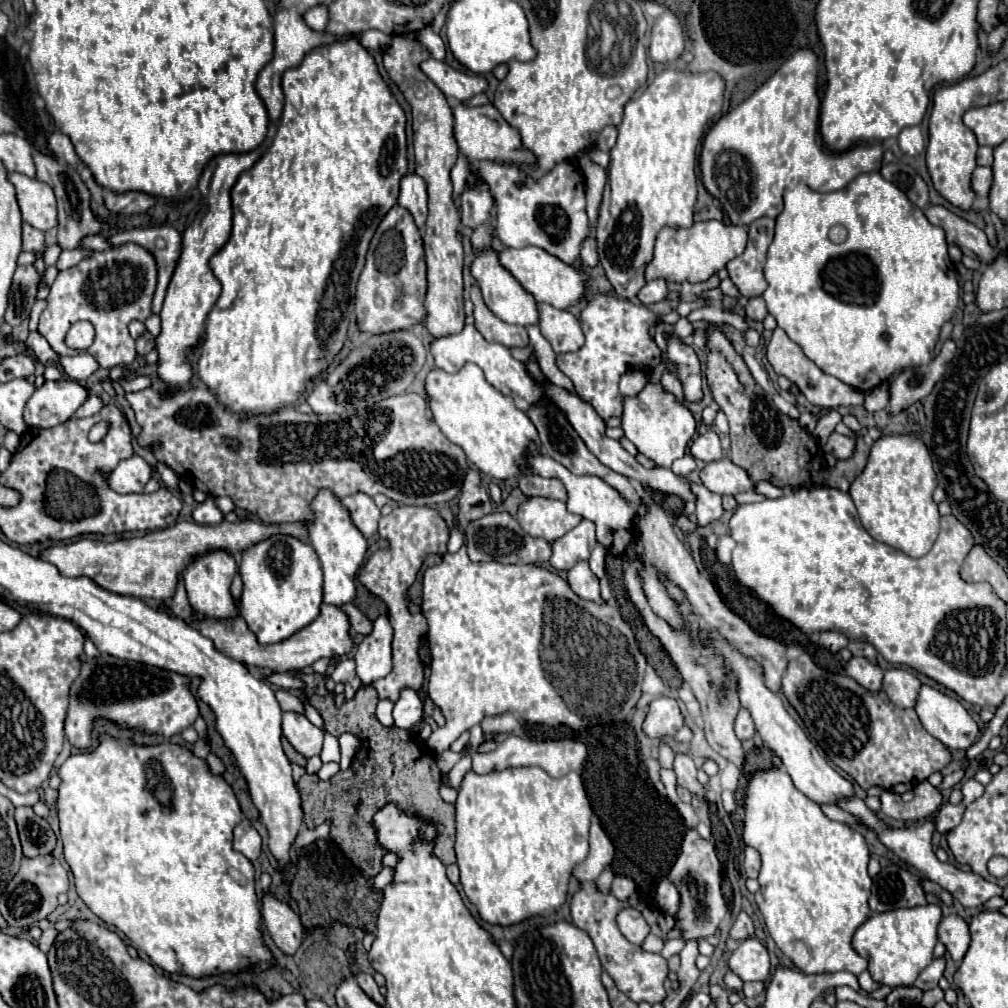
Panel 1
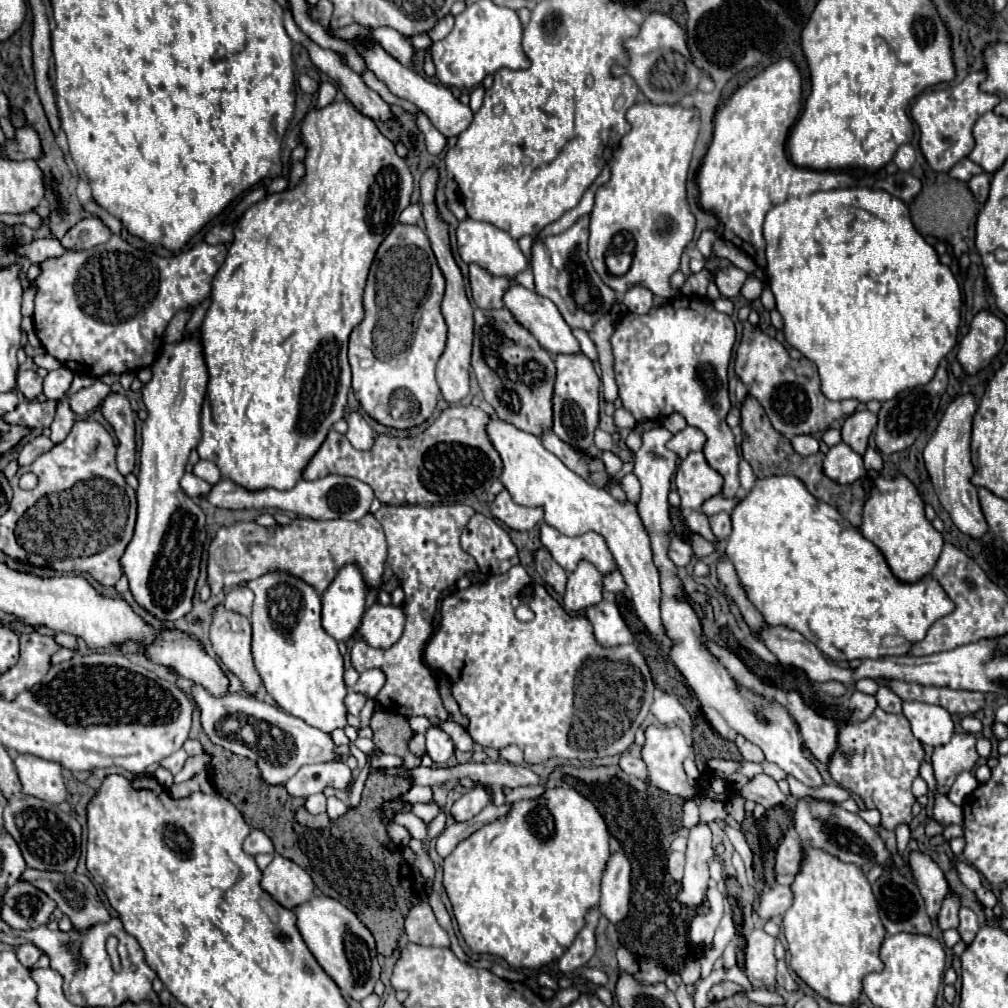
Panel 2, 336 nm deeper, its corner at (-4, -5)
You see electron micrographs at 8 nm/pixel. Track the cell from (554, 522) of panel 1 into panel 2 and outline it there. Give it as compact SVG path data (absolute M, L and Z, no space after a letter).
M540 525L540 541L542 545L552 553L554 561L564 567L568 573L576 569L576 563L580 559L586 559L594 563L594 567L606 575L616 569L616 561L604 541L602 535L588 531L578 537L566 537L558 529L552 529L552 525Z

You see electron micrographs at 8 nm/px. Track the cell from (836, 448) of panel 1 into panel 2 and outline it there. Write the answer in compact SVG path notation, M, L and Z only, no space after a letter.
M838 443L830 447L824 459L824 473L836 483L842 483L842 485L854 483L858 477L864 475L862 455L856 453L852 447Z

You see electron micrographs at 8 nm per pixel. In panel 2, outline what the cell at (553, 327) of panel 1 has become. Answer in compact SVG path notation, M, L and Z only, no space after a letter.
M584 353L558 355L556 357L556 385L554 385L554 427L552 431L572 447L598 457L594 447L594 429L598 427L598 403L600 403L600 377L592 361Z

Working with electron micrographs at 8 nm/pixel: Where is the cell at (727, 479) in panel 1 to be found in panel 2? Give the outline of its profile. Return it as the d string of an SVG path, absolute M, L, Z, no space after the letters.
M690 453L680 461L676 471L676 487L682 497L682 509L700 509L702 503L720 493L724 479L716 473L702 453Z

